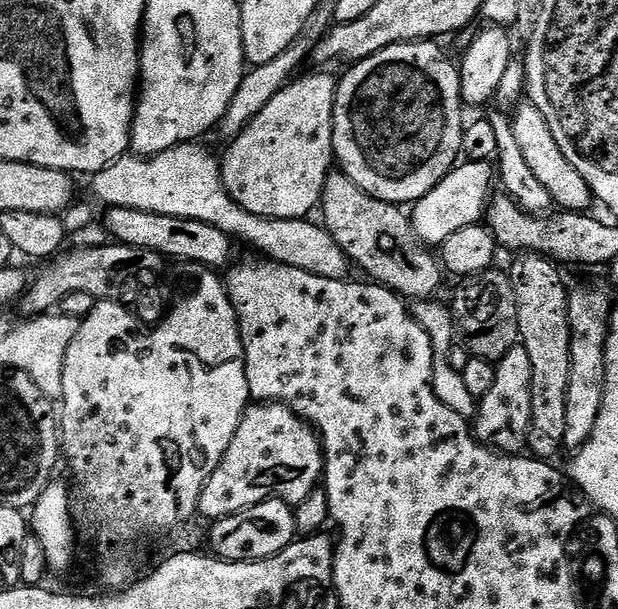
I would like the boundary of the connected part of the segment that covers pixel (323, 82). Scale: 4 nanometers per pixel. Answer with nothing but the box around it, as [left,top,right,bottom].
[219,70,337,220]

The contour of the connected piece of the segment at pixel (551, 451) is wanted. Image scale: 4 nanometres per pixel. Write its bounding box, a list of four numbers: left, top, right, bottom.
[510,252,570,461]

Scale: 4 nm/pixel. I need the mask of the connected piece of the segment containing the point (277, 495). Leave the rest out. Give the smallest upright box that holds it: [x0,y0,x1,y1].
[199,402,324,522]

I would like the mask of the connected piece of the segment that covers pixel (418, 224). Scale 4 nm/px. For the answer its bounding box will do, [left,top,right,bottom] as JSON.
[410,162,494,246]

